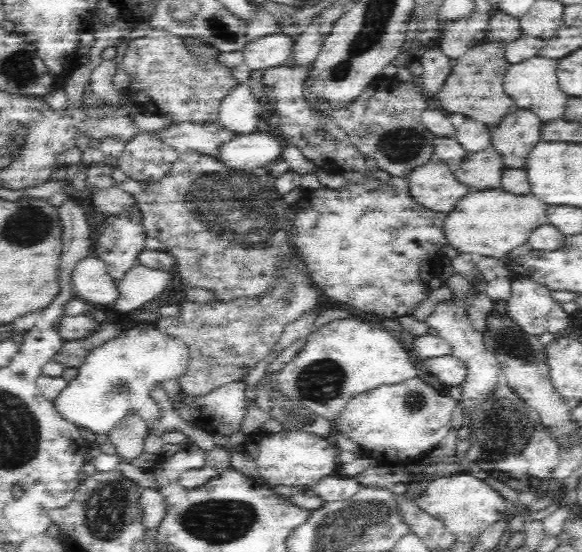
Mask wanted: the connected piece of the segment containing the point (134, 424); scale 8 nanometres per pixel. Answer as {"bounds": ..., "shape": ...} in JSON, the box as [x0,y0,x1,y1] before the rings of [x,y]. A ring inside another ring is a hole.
{"bounds":[105,412,149,462],"shape":[[[129,412],[111,429],[105,437],[109,438],[122,460],[130,462],[143,453],[143,440],[149,432],[149,426],[140,412]]]}

